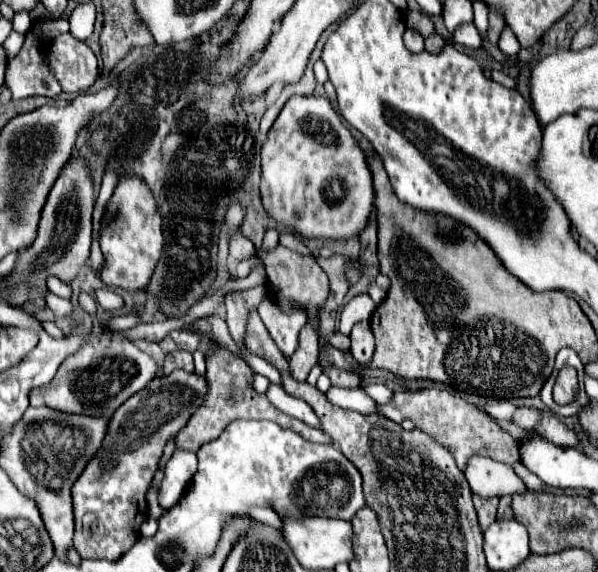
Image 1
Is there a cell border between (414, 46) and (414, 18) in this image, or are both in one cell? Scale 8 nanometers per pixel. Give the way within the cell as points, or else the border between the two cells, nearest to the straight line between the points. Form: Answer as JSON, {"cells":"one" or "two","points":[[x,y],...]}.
{"cells":"two","points":[[406,27],[412,28],[413,30],[417,30],[417,32],[419,32],[421,36],[424,36],[424,39]]}

